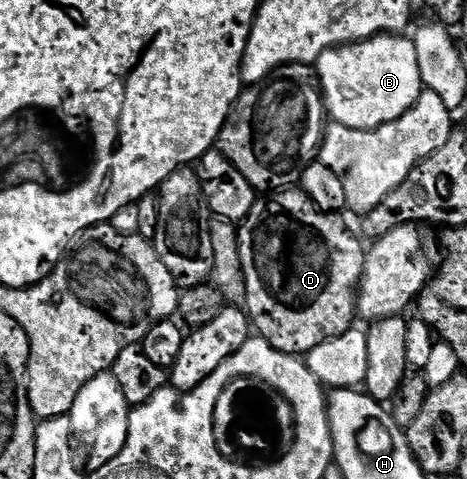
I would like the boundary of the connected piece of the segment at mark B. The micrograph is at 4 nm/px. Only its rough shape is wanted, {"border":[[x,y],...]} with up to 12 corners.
{"border":[[406,35],[324,51],[329,116],[375,129],[424,88]]}

